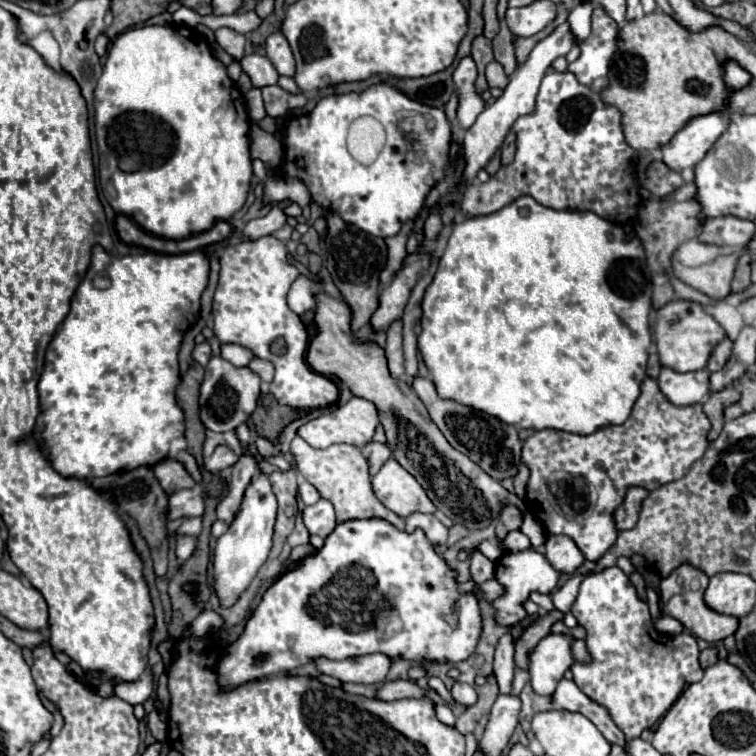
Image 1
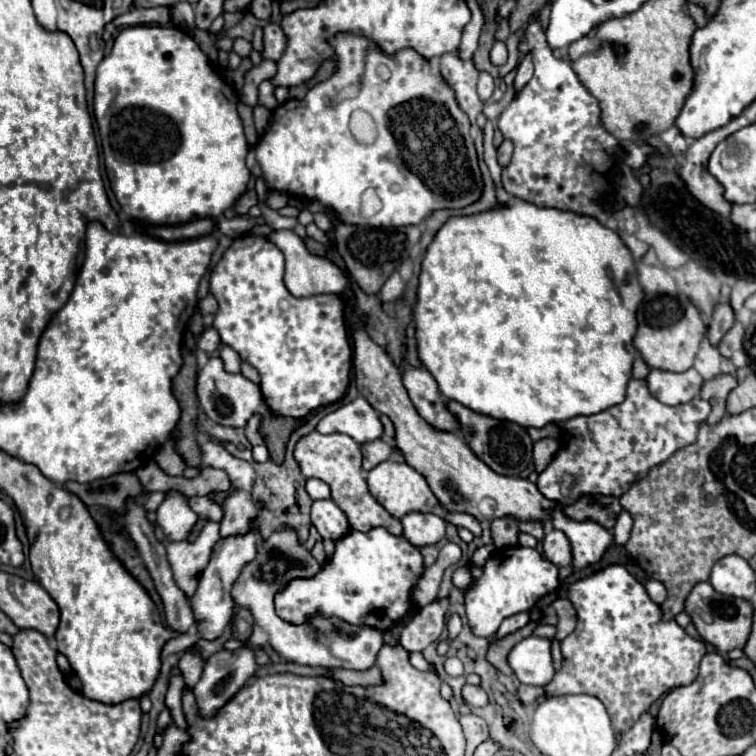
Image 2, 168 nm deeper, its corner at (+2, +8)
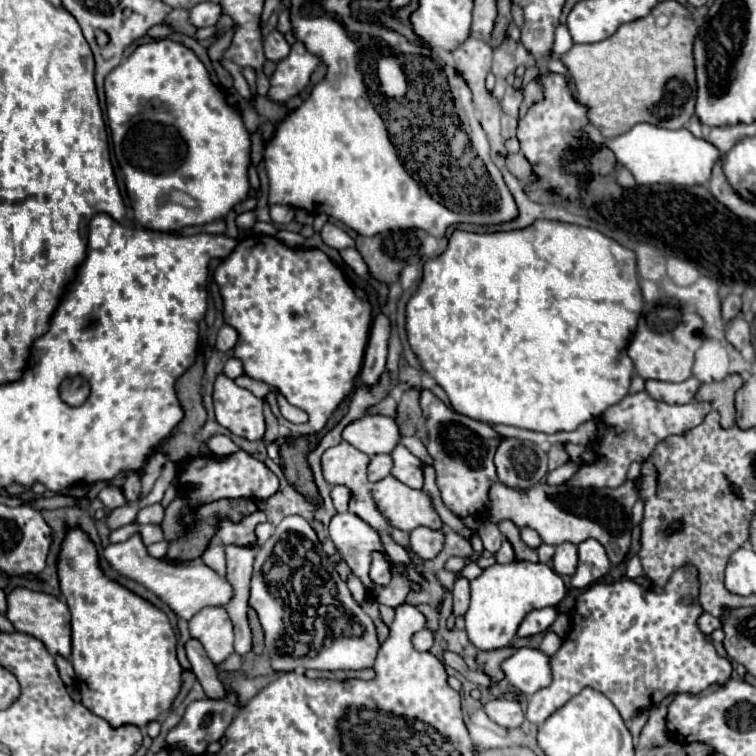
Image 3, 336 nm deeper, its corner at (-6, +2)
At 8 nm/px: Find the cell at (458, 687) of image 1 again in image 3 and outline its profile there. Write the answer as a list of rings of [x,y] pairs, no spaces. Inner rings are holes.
[[[502,698],[488,700],[484,704],[484,712],[488,714],[490,720],[494,720],[496,724],[500,724],[504,728],[518,728],[524,720],[520,704],[510,702],[510,700],[502,700]]]

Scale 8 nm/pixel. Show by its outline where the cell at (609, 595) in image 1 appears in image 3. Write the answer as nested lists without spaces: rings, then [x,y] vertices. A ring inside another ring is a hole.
[[[692,566],[678,568],[662,594],[646,590],[630,578],[620,578],[610,584],[596,582],[576,598],[576,614],[578,618],[572,620],[572,630],[564,638],[560,650],[552,656],[552,684],[528,698],[526,718],[534,724],[542,724],[582,688],[602,692],[618,708],[622,720],[628,722],[638,712],[660,704],[668,694],[698,694],[714,682],[724,684],[732,674],[730,660],[718,656],[716,648],[696,626],[696,618],[702,614],[702,608],[696,598],[696,572]]]

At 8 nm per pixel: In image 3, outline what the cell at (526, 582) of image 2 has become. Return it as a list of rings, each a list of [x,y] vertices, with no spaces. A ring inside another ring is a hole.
[[[516,560],[508,566],[494,564],[486,568],[482,576],[470,582],[470,594],[470,608],[464,614],[468,638],[474,646],[478,646],[478,650],[496,650],[514,640],[516,630],[528,612],[556,606],[564,598],[566,586],[550,566],[542,562]]]

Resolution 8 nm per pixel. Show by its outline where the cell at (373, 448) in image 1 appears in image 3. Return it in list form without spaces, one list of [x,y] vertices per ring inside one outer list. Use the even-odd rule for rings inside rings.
[[[376,454],[370,458],[370,464],[368,464],[368,480],[370,482],[378,482],[382,478],[386,478],[390,472],[392,472],[392,456],[390,454]]]

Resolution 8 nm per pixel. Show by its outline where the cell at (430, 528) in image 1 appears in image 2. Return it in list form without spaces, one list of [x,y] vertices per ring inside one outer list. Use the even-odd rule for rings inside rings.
[[[410,512],[400,522],[404,526],[404,538],[418,548],[428,544],[438,544],[444,540],[446,522],[436,514]]]

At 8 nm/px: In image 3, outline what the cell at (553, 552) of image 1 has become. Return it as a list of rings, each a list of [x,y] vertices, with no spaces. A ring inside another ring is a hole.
[[[564,542],[556,546],[556,554],[552,558],[552,566],[558,574],[568,574],[572,576],[578,566],[578,550],[572,542]]]

